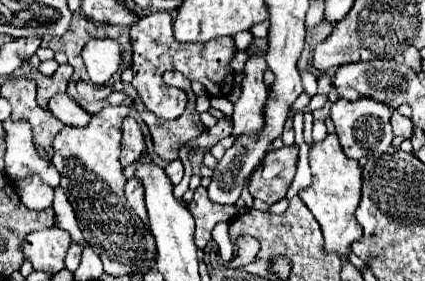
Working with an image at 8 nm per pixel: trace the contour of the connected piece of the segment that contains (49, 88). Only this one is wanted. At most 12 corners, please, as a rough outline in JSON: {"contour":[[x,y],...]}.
{"contour":[[28,62],[24,74],[38,84],[38,104],[48,106],[52,94],[64,92],[72,68],[62,64],[52,76],[42,76]]}

